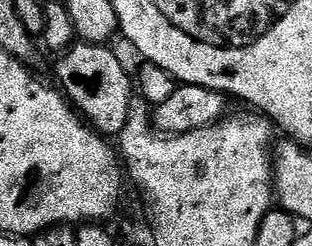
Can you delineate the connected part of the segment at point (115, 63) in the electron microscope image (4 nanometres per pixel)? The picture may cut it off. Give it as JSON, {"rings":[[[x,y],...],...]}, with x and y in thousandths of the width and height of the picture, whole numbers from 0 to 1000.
{"rings":[[[244,171],[186,228],[189,260],[176,272],[183,337],[202,382],[269,488],[333,557],[391,553],[410,528],[420,354],[426,370],[423,293],[420,305],[407,293],[404,264],[349,195],[327,175]]]}

